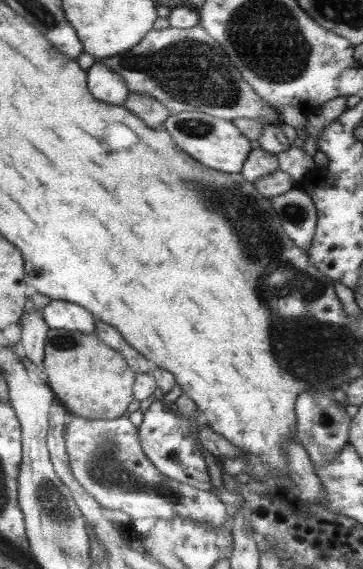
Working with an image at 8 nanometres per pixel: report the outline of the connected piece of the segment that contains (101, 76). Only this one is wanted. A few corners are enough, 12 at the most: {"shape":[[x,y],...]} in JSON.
{"shape":[[100,60],[87,69],[95,99],[122,106],[130,92],[123,78]]}

